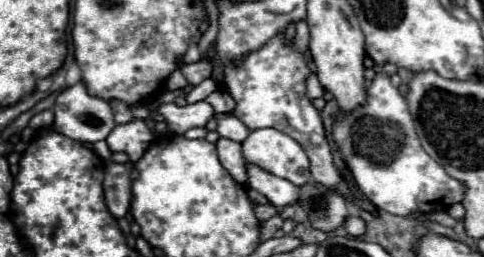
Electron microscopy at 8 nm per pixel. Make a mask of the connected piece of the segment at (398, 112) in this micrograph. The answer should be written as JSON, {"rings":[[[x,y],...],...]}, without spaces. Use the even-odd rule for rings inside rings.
{"rings":[[[384,73],[374,77],[364,107],[350,115],[338,111],[334,139],[358,189],[382,211],[406,217],[412,211],[446,211],[452,203],[462,201],[464,185],[448,177],[448,173],[444,173],[444,169],[440,169],[440,165],[422,149],[408,103]]]}

